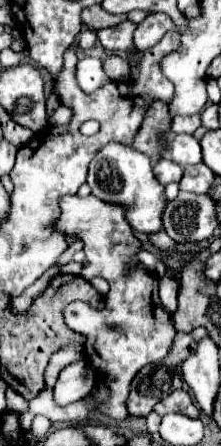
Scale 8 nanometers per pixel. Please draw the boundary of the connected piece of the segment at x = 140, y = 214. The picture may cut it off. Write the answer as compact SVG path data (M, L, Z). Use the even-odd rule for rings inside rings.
M109 142L105 144L95 158L89 164L89 176L87 184L93 190L93 196L107 200L107 202L119 202L127 206L127 222L135 232L153 234L163 230L161 228L161 208L165 208L165 196L163 186L157 182L149 156L141 154L133 146L121 144L121 142Z

